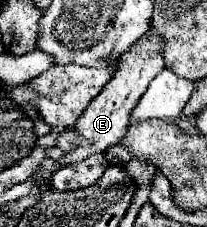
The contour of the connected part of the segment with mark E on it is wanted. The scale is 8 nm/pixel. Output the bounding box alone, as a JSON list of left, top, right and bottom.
[30,31,164,197]

